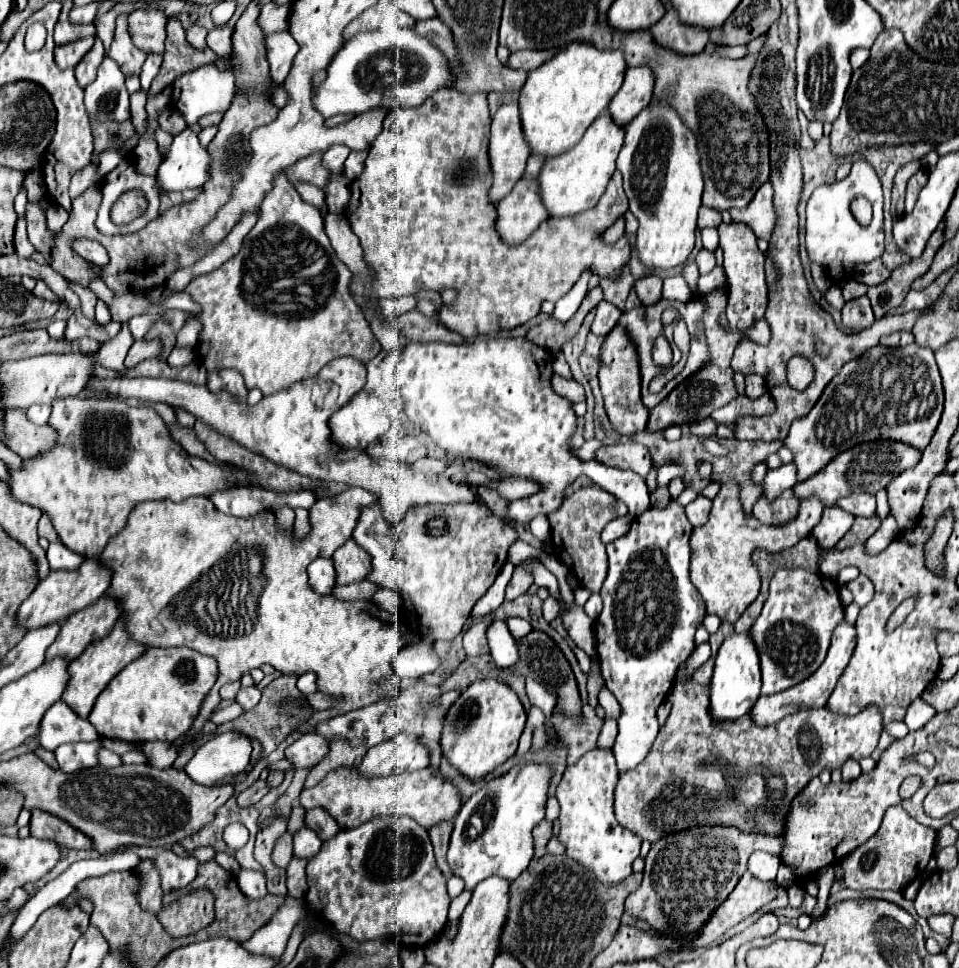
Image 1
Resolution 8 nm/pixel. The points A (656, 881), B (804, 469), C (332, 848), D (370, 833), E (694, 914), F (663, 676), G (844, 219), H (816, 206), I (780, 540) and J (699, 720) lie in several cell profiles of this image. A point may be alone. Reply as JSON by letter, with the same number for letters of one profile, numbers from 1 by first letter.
{"A":1,"B":2,"C":3,"D":3,"E":1,"F":4,"G":5,"H":5,"I":6,"J":7}

